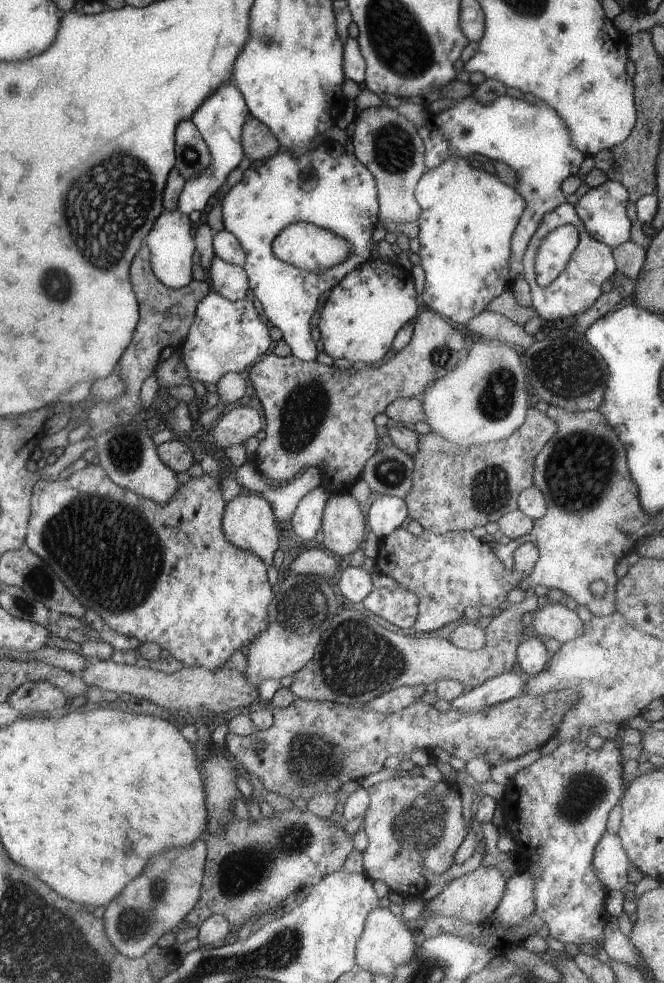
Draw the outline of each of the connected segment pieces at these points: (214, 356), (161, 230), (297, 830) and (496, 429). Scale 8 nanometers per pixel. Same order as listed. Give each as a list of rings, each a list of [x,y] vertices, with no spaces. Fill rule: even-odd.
[[[212,290],[197,304],[195,319],[180,346],[184,364],[192,380],[217,383],[227,372],[243,373],[250,364],[256,363],[272,346],[270,326],[262,322],[256,306],[248,298],[231,301]]]
[[[178,207],[174,210],[163,209],[154,221],[154,228],[145,238],[151,252],[150,264],[157,279],[168,288],[179,289],[190,284],[193,278],[193,256],[196,256],[195,237],[192,237],[190,217]]]
[[[296,806],[290,812],[274,812],[270,818],[261,816],[259,822],[253,822],[250,816],[248,820],[240,820],[233,812],[233,819],[221,835],[210,835],[206,830],[202,836],[207,842],[208,854],[205,858],[200,896],[194,908],[186,914],[183,925],[199,927],[208,917],[222,915],[232,927],[241,927],[257,910],[282,907],[289,893],[296,892],[304,885],[316,885],[325,876],[343,868],[354,848],[343,825],[344,822],[336,816],[330,820],[322,820],[308,810],[300,811]]]
[[[479,340],[463,364],[427,385],[420,397],[426,423],[434,428],[434,433],[461,447],[488,444],[510,436],[524,424],[533,402],[521,357],[510,343],[499,340]]]

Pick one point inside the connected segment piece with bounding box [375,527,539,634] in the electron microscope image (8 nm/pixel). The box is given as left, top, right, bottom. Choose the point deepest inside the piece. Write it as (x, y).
(449, 572)

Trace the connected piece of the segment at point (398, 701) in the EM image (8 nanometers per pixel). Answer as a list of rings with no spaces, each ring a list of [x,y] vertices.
[[[418,685],[415,687],[407,687],[403,686],[400,688],[395,688],[381,694],[379,697],[376,697],[374,700],[368,702],[368,704],[362,704],[362,707],[366,705],[370,707],[372,710],[381,712],[381,713],[393,713],[414,704],[416,701],[421,700],[421,696],[426,692],[426,685]]]

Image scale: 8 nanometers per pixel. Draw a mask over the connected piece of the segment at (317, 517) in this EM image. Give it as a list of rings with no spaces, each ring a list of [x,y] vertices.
[[[322,484],[314,487],[298,501],[288,524],[292,525],[294,532],[303,540],[320,537],[318,530],[321,530],[323,510],[328,499],[329,492]]]

